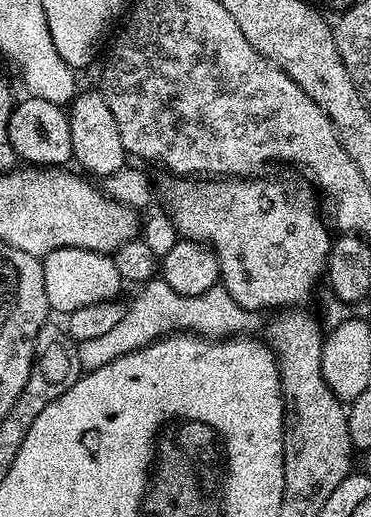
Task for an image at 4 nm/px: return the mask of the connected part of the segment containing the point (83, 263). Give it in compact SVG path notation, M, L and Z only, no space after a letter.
M62 248L42 257L42 261L45 274L45 298L48 309L52 313L66 314L81 306L89 306L93 302L116 299L120 295L119 287L124 287L125 284L117 274L114 259L106 252Z

